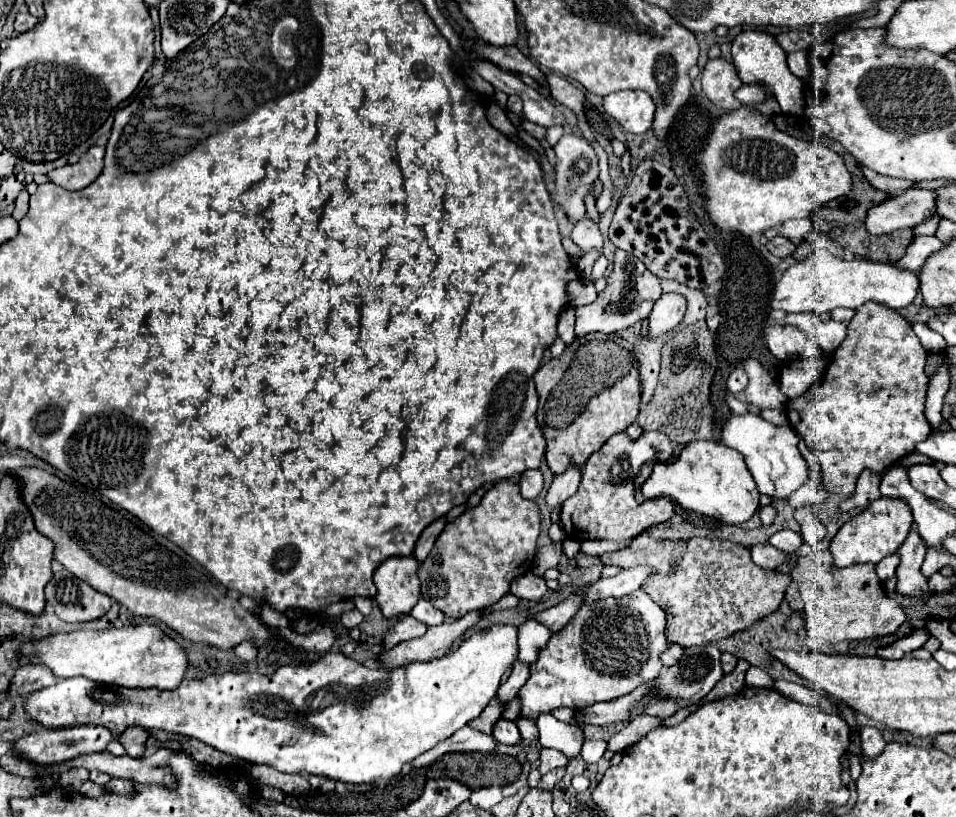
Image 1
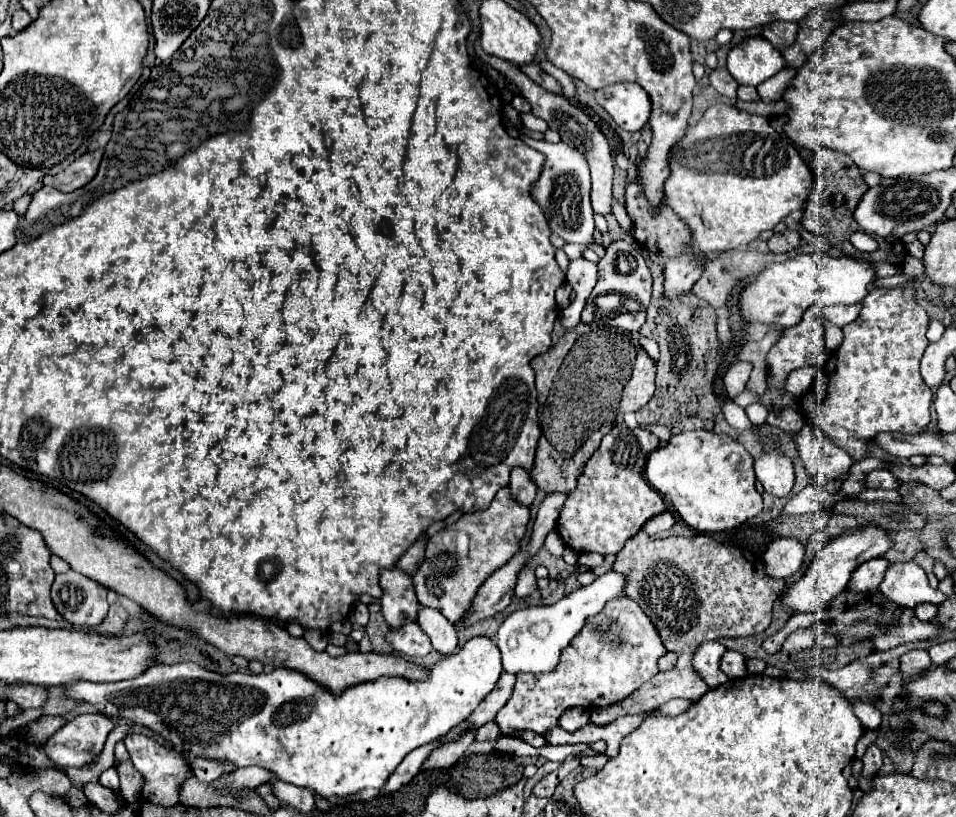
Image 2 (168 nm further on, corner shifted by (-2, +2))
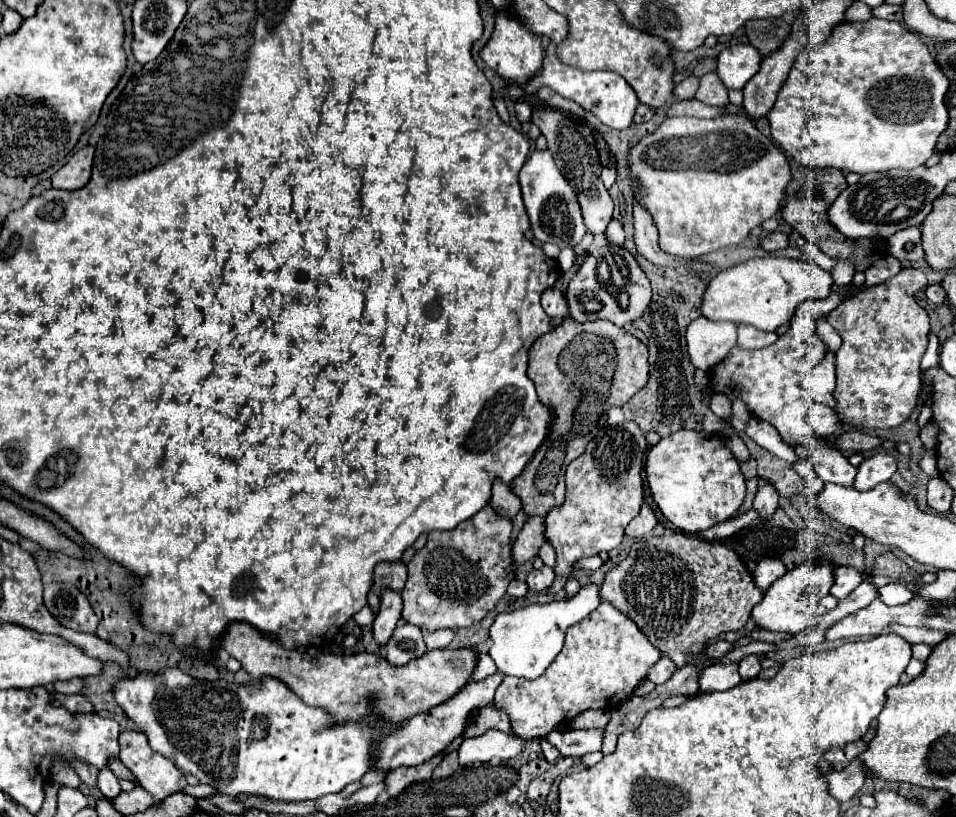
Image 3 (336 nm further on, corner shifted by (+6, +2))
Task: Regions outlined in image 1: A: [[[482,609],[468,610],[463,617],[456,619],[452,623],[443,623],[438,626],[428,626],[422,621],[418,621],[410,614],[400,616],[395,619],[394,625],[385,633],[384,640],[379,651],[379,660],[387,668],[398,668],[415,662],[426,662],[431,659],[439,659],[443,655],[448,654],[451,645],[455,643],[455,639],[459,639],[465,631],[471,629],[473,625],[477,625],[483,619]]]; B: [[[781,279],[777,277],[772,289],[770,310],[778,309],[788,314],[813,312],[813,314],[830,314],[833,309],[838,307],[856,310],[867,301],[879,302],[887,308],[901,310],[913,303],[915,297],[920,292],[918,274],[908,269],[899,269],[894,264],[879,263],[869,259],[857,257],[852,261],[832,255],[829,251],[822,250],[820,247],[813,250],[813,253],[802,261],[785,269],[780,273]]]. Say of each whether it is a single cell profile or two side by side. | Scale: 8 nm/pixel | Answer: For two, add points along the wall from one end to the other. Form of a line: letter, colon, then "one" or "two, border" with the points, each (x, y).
A: two, border (428, 626), (426, 631), (420, 636), (404, 640), (392, 648), (382, 649)
B: one

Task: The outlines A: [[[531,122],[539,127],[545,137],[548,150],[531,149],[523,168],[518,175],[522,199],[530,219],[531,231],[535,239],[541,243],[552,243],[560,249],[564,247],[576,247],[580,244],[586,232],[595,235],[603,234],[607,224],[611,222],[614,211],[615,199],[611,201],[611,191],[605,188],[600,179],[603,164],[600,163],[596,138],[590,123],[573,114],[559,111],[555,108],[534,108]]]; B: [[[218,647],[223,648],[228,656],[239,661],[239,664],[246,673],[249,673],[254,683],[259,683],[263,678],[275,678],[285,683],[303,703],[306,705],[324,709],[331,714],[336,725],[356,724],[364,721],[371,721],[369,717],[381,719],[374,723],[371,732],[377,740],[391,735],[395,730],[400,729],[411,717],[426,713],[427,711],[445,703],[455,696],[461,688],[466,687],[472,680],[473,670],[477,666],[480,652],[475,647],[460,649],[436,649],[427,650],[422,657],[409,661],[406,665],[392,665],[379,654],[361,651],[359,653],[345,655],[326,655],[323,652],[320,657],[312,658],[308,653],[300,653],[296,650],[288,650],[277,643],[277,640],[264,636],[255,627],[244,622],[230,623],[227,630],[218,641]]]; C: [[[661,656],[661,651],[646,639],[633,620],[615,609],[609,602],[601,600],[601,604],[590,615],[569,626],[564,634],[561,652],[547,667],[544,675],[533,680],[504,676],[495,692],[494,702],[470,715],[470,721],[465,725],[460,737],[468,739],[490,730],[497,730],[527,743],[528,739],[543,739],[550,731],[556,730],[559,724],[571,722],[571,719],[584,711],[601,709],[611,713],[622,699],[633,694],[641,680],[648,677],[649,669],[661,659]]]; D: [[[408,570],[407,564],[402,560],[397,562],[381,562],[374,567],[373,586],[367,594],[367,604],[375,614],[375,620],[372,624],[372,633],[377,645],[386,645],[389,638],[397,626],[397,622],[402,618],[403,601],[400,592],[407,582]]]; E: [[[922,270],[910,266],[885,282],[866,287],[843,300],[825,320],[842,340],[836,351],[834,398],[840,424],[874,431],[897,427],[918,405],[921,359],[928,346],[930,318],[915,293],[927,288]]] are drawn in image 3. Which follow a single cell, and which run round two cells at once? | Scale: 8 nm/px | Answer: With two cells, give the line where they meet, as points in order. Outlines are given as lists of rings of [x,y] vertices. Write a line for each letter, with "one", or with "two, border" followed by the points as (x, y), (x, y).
A: two, border (548, 149), (555, 159), (560, 172), (574, 192), (586, 231)
B: one
C: two, border (494, 701), (505, 712), (512, 730), (527, 740)
D: two, border (399, 592), (387, 588), (380, 595), (376, 613)
E: one

